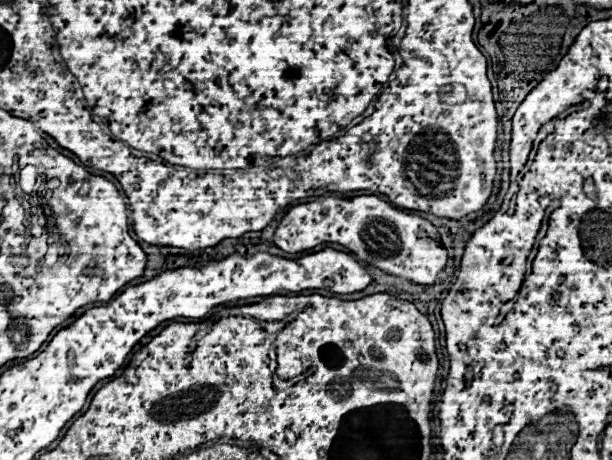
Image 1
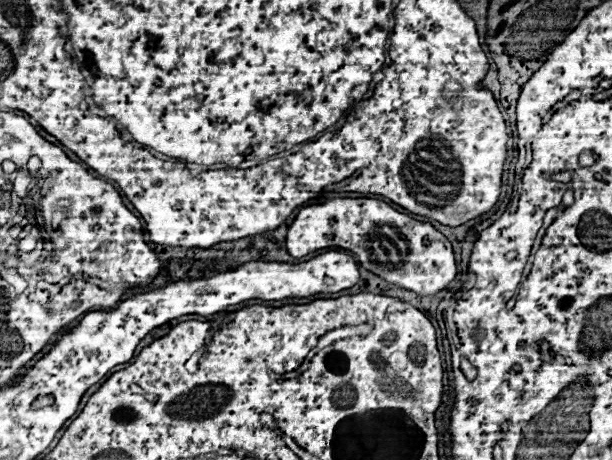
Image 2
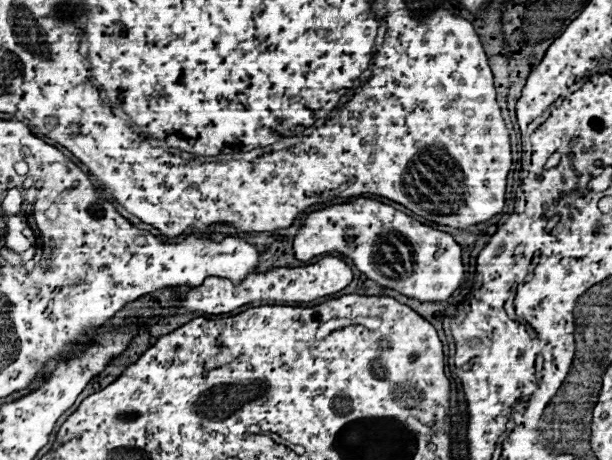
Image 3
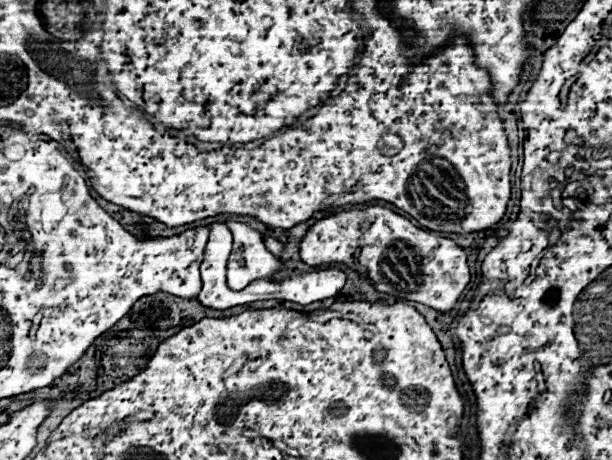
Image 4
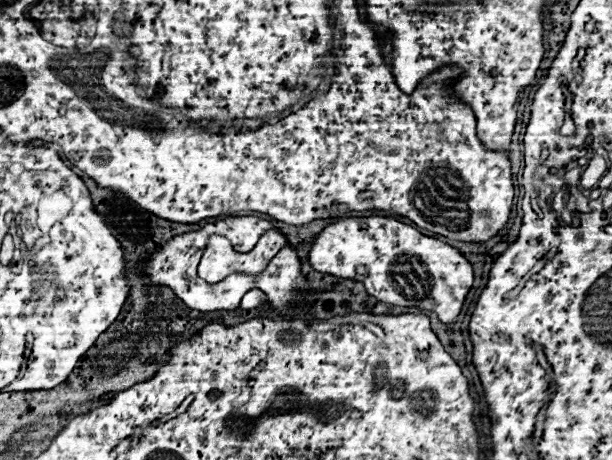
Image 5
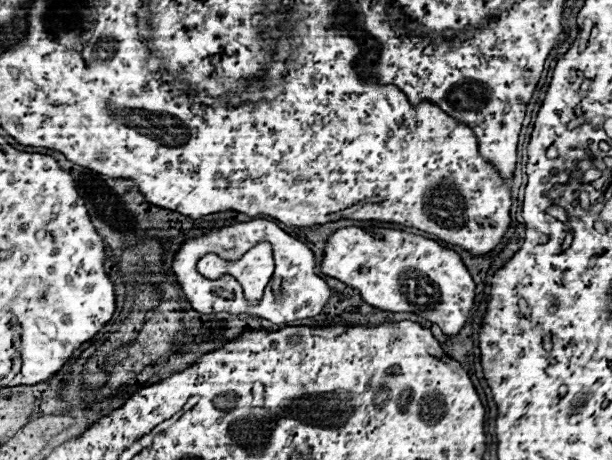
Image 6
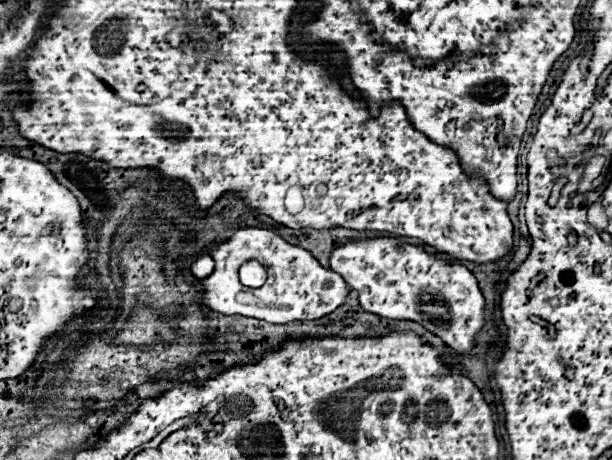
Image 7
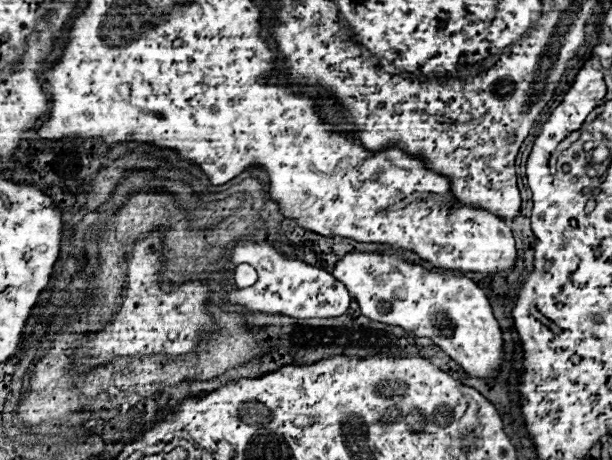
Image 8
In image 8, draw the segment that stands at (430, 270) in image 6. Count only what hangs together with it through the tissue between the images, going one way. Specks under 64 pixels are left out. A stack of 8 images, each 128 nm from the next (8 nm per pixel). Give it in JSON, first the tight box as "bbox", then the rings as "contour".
{"bbox":[332,252,502,378],"contour":[[[350,252],[350,256],[342,256],[342,260],[338,260],[338,266],[332,270],[332,274],[340,282],[344,282],[348,292],[360,304],[364,316],[392,326],[402,326],[404,330],[414,332],[416,336],[432,338],[434,344],[438,344],[452,360],[456,360],[466,374],[490,378],[502,364],[502,332],[496,318],[492,316],[492,308],[488,304],[486,294],[478,288],[474,280],[462,274],[430,272],[420,264],[378,252]]]}

